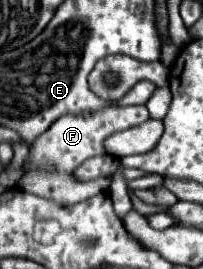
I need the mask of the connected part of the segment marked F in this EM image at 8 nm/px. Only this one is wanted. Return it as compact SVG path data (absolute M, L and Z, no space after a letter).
M104 106L88 116L64 114L48 128L48 132L44 132L36 140L36 144L32 144L28 170L42 166L42 168L52 168L62 172L74 172L76 166L80 166L84 160L104 154L104 140L110 134L138 126L146 120L148 120L146 106Z

